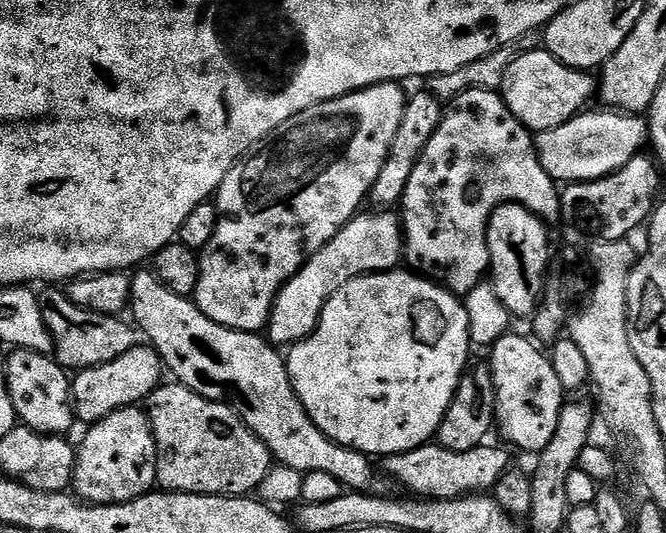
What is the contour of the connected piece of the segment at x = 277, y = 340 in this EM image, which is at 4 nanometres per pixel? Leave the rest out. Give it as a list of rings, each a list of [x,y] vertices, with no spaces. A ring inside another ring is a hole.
[[[372,210],[369,216],[364,215],[357,214],[349,224],[342,226],[342,230],[338,230],[338,234],[334,234],[334,238],[330,238],[318,254],[311,256],[302,270],[286,282],[286,286],[282,286],[266,329],[267,339],[273,345],[291,346],[305,340],[318,326],[326,302],[330,302],[330,298],[338,294],[346,282],[359,276],[373,276],[376,272],[393,271],[401,263],[404,230],[399,215],[388,210]]]

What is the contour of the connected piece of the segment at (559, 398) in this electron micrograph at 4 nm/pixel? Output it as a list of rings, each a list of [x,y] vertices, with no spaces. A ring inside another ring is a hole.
[[[503,336],[490,349],[492,386],[496,391],[494,424],[498,432],[500,428],[501,434],[509,440],[507,443],[513,449],[516,447],[524,452],[538,454],[549,444],[550,438],[554,438],[554,430],[558,430],[558,418],[566,403],[566,391],[558,380],[549,357],[544,352],[540,353],[535,348],[537,345],[525,336]]]

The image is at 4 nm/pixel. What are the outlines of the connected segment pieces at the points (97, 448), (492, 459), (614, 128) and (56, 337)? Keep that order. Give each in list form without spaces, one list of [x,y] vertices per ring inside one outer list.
[[[133,406],[112,412],[87,429],[84,441],[76,448],[76,469],[72,475],[71,487],[81,501],[89,504],[125,504],[147,496],[157,487],[156,443],[152,437],[152,425],[148,422],[147,411]]]
[[[429,442],[409,452],[383,457],[384,472],[396,484],[416,498],[425,500],[457,500],[463,496],[487,493],[509,471],[507,447],[491,448],[491,443],[479,444],[474,450],[446,450],[440,444]]]
[[[585,110],[554,130],[535,133],[536,156],[542,162],[542,170],[546,170],[552,180],[569,185],[606,178],[645,151],[649,138],[648,121],[643,115],[599,111]]]
[[[44,291],[48,292],[39,293],[42,318],[46,322],[46,330],[50,330],[52,335],[54,358],[64,369],[83,370],[106,366],[106,362],[114,362],[114,358],[122,358],[126,350],[137,347],[137,329],[127,319],[124,321],[120,316],[103,316],[82,306],[74,306],[74,302],[70,302],[63,291]]]

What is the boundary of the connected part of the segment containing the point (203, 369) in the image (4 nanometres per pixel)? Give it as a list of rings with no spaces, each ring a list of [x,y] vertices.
[[[151,271],[139,272],[131,277],[131,319],[179,383],[202,398],[233,408],[245,426],[270,449],[276,464],[290,466],[296,474],[330,474],[345,489],[354,492],[373,491],[376,484],[373,461],[363,452],[334,443],[318,430],[290,382],[285,357],[281,353],[279,356],[276,353],[279,351],[263,335],[239,332],[206,318],[196,303],[174,294]]]

